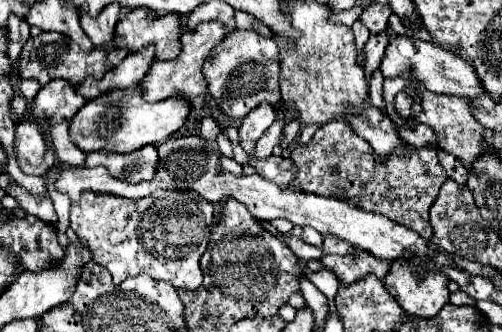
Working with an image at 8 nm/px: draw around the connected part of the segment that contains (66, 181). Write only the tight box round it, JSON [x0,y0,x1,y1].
[56,165,114,201]

